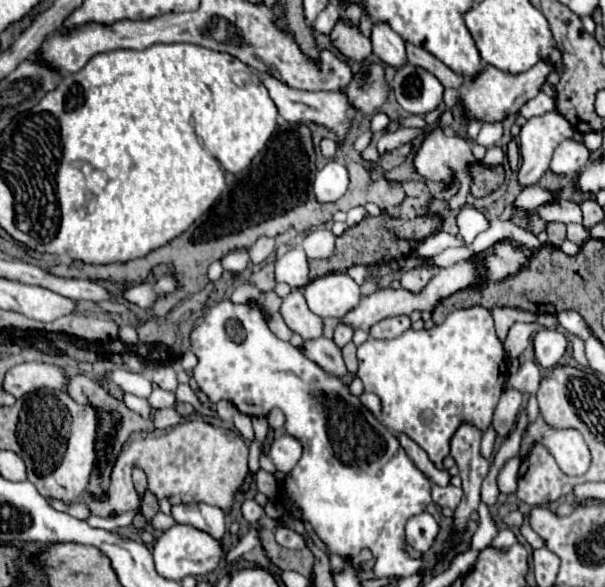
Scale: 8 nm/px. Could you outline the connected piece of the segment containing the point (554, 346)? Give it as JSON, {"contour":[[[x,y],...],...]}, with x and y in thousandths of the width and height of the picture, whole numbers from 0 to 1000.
{"contour":[[[893,562],[883,572],[883,606],[899,627],[912,627],[932,606],[939,576],[926,562]]]}

